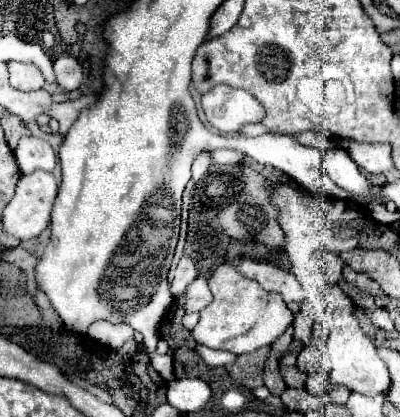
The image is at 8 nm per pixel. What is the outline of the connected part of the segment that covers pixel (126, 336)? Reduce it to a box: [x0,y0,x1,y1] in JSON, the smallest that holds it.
[88,320,134,348]

